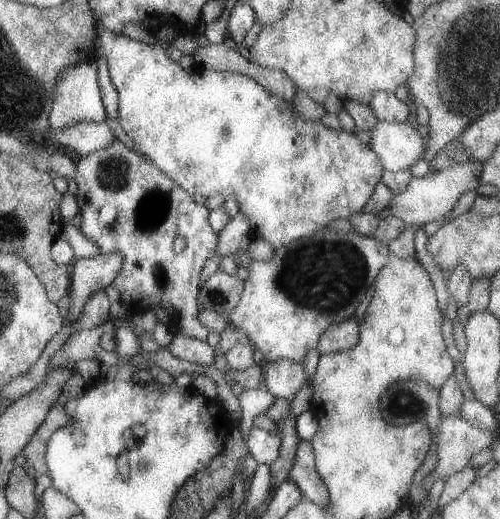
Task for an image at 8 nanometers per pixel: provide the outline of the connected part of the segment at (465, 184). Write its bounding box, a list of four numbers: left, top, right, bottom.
[391,160,480,227]

